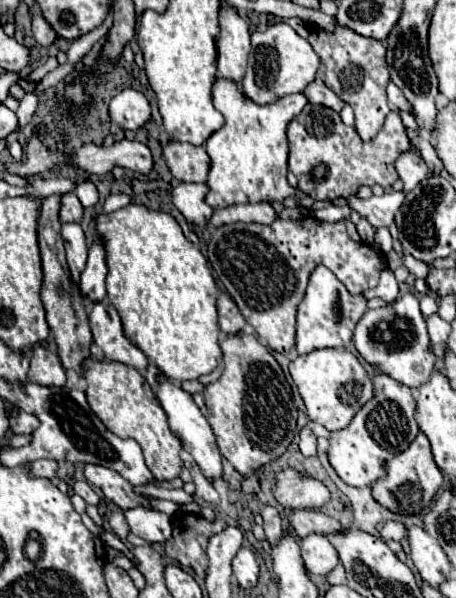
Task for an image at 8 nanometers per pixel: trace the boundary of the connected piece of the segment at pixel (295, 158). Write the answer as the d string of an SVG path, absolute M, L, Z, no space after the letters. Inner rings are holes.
M306 104L304 110L288 124L288 142L288 168L298 178L298 190L314 200L346 198L350 194L356 194L360 186L392 186L398 180L394 160L412 146L396 108L386 116L386 122L378 136L370 142L362 142L356 128L346 126L338 112L314 104Z

